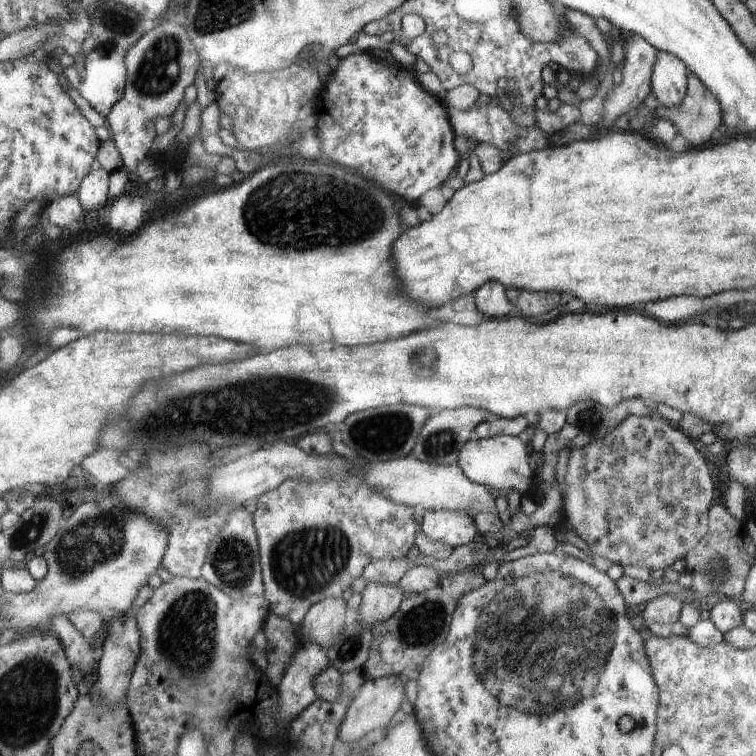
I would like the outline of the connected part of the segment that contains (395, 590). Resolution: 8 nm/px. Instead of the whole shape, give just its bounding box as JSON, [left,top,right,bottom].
[357,582,405,629]

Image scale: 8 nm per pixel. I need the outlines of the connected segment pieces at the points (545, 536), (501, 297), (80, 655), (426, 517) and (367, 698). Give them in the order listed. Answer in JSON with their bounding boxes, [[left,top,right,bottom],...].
[[498,525,559,567],[474,282,516,319],[52,614,98,696],[420,510,478,548],[337,676,407,745]]

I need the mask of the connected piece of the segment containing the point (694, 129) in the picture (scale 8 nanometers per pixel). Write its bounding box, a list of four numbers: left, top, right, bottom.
[654,72,723,146]

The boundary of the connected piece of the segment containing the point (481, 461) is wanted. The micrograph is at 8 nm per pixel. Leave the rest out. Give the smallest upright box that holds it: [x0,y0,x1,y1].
[456,435,533,494]

